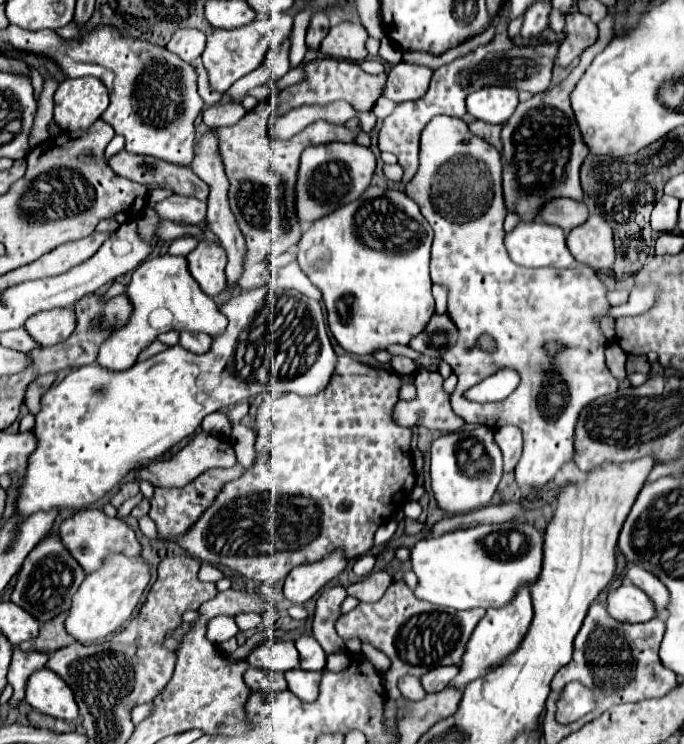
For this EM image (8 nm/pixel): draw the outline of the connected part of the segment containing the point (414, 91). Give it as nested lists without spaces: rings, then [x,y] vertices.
[[[401,61],[387,73],[387,83],[383,87],[383,97],[393,103],[413,101],[427,93],[433,71],[425,65],[415,65]]]

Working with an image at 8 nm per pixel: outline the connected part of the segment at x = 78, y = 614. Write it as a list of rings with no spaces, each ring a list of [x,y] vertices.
[[[111,553],[103,561],[103,565],[89,573],[81,583],[79,591],[73,595],[73,605],[67,617],[67,633],[71,633],[79,643],[97,643],[107,635],[115,633],[137,607],[141,593],[147,589],[151,581],[151,567],[143,561],[143,557],[127,557],[121,553]]]

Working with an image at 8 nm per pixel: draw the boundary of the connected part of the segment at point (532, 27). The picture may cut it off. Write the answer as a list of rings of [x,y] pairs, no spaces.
[[[539,1],[539,3],[535,3],[535,5],[525,13],[521,37],[523,37],[523,39],[537,37],[537,35],[547,27],[547,15],[549,15],[549,11],[551,11],[551,1]]]

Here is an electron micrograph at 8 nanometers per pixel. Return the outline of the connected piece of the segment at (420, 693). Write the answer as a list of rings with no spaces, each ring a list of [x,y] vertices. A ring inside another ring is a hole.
[[[411,675],[399,679],[399,691],[401,691],[403,697],[407,697],[411,701],[419,701],[419,699],[425,697],[425,691],[421,687],[421,681],[417,677],[411,677]]]

